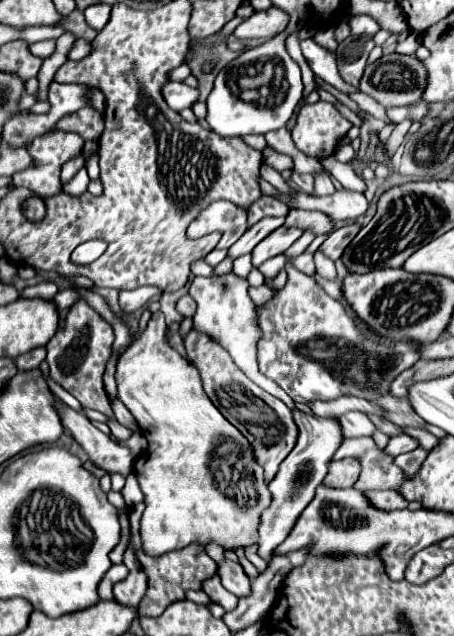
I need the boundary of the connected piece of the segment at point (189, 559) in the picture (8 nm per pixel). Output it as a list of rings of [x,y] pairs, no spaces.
[[[141,504],[131,508],[129,514],[129,522],[131,522],[131,530],[133,530],[133,544],[137,548],[137,558],[149,578],[149,588],[145,592],[145,598],[139,604],[139,616],[151,616],[157,618],[165,612],[165,608],[177,600],[185,600],[185,592],[187,590],[203,590],[203,582],[211,576],[215,576],[215,562],[207,556],[203,546],[187,546],[185,550],[175,550],[173,554],[163,554],[161,558],[157,556],[149,556],[143,554],[141,550],[141,540],[139,540],[139,512],[141,512]]]

